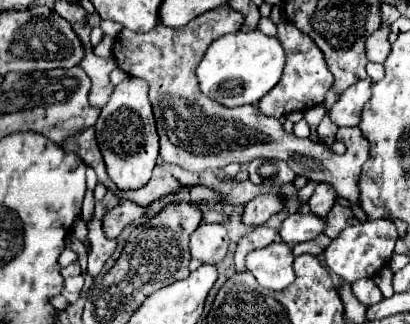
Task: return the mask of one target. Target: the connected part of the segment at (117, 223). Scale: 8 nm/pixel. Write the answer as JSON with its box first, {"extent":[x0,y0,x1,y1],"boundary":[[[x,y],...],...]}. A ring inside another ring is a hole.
{"extent":[102,200,146,238],"boundary":[[[122,200],[116,208],[108,210],[102,218],[102,228],[104,228],[104,236],[106,238],[116,238],[124,226],[132,224],[134,220],[142,218],[146,212],[144,206],[138,206],[130,200]]]}

